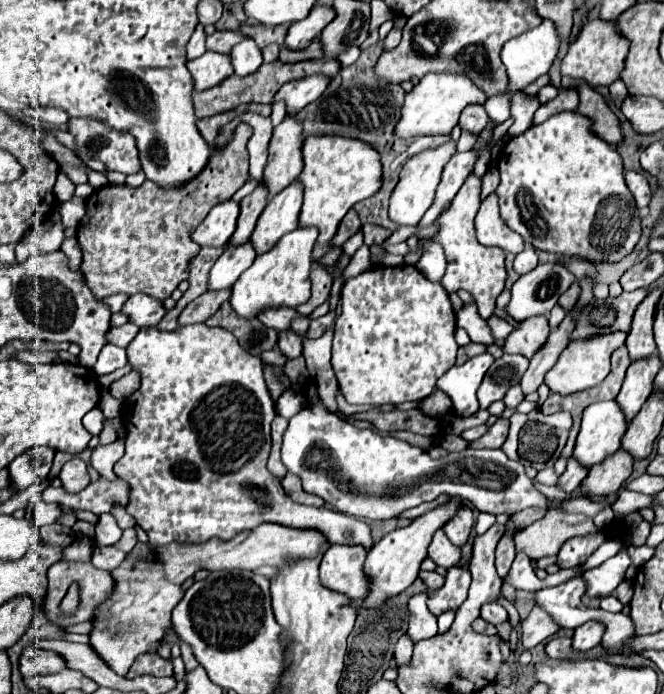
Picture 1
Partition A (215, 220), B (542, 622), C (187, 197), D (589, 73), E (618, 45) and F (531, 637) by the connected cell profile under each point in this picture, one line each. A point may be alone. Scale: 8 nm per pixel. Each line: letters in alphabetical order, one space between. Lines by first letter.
A
B F
C
D E

